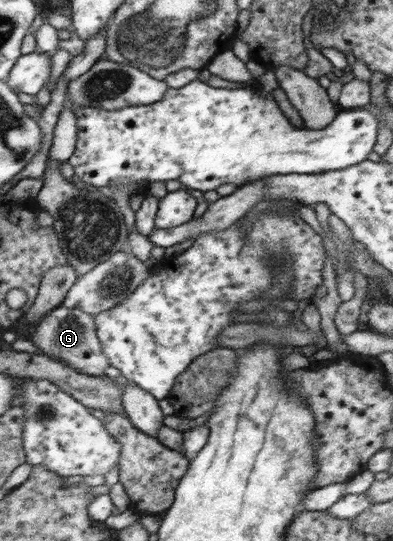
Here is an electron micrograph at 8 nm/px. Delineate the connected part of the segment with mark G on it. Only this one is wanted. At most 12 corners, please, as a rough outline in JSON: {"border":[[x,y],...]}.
{"border":[[51,309],[31,343],[87,376],[109,367],[93,315]]}

